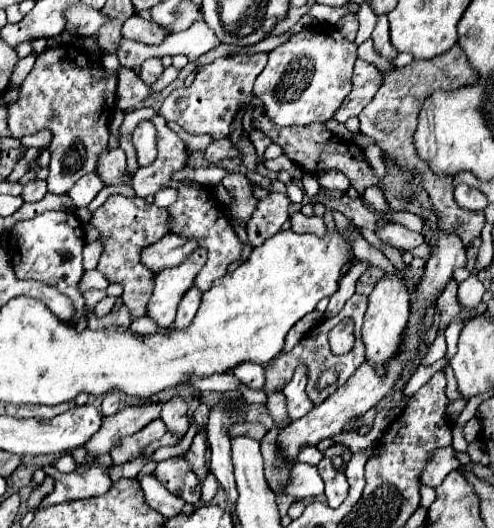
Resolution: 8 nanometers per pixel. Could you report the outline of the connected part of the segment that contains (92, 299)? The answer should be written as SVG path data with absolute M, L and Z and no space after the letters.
M91 289L91 291L85 291L83 293L83 297L85 297L85 303L87 303L87 307L89 307L89 311L87 311L87 317L93 313L93 307L103 299L107 295L107 291L99 291L99 289Z

